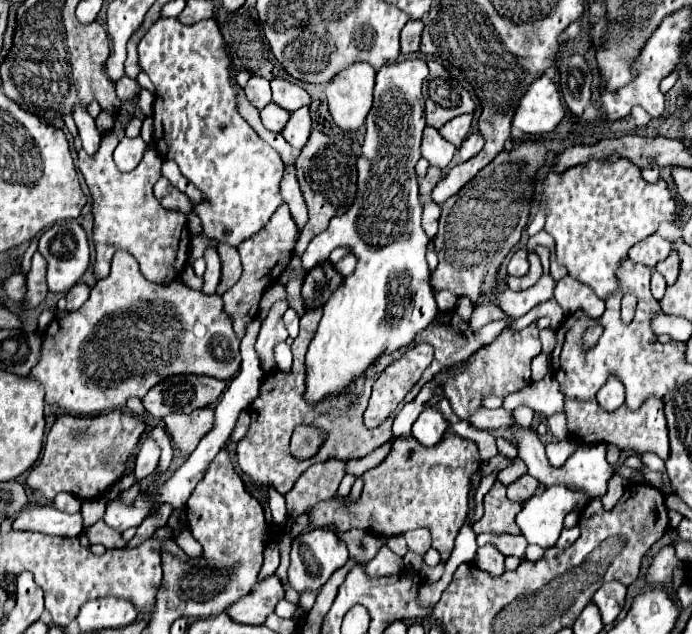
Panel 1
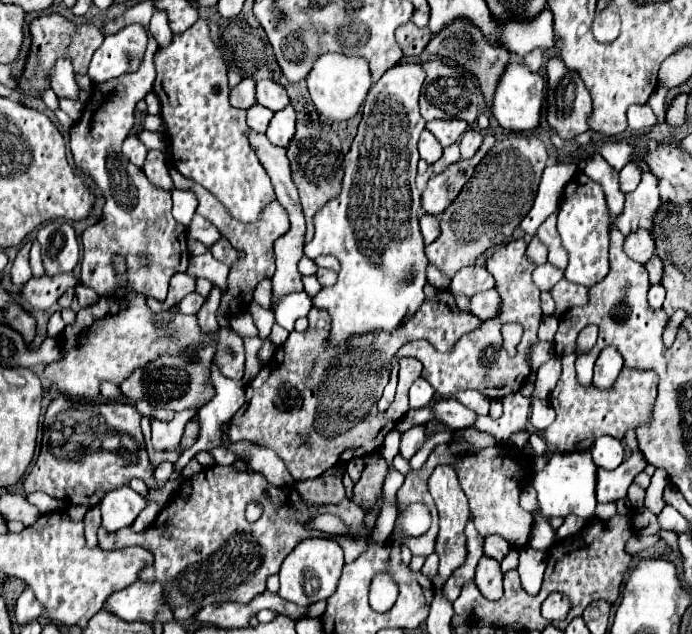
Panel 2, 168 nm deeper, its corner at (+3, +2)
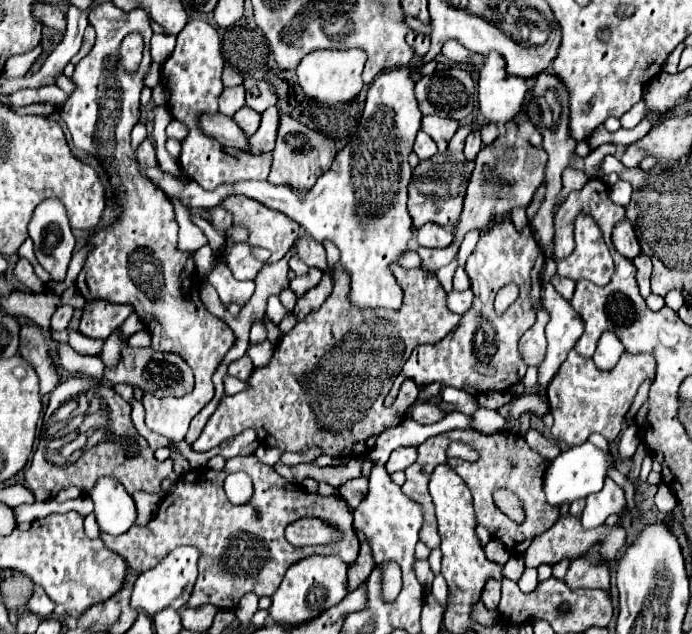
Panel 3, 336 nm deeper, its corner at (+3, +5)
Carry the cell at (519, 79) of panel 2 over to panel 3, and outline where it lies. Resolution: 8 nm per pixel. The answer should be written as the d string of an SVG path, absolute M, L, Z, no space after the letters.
M487 54L479 72L479 110L489 122L511 122L521 114L527 92L527 78L507 74L505 58L501 54Z

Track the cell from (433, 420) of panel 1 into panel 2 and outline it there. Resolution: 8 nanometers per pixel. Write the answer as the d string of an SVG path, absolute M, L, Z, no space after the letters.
M411 427L409 431L405 431L405 433L401 435L399 455L409 461L409 459L421 449L421 445L425 443L425 437L427 437L425 427Z

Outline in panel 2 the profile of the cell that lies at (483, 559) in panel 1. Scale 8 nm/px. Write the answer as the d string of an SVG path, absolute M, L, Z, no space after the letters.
M481 557L477 565L475 585L481 591L481 595L489 601L495 601L503 595L503 573L499 569L499 563L491 557Z

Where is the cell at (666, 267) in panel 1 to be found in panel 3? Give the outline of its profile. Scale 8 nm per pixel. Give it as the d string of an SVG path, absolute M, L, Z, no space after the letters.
M639 254L635 260L633 260L635 268L637 268L637 282L639 282L639 290L641 290L641 296L647 298L651 294L651 272L653 272L653 264L651 264L651 258L645 256L645 254Z

